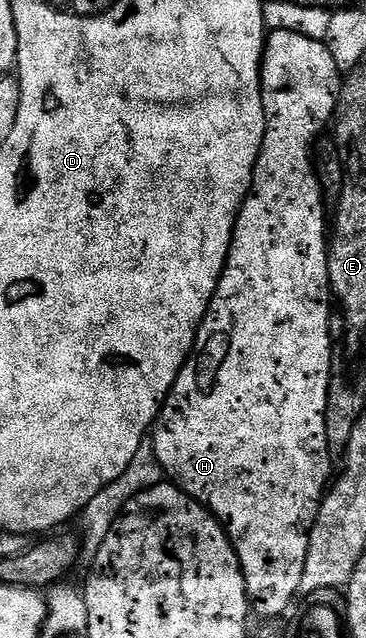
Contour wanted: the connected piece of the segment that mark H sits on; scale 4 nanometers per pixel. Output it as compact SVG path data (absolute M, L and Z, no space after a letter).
M279 29L266 38L263 47L263 106L265 107L265 139L255 164L255 174L251 180L251 191L239 209L239 218L235 221L235 230L231 236L231 250L223 268L221 279L217 283L215 297L209 303L203 325L195 337L195 348L191 356L183 364L183 370L163 404L159 418L153 426L153 440L157 459L161 463L164 474L193 500L204 505L216 517L219 524L227 530L227 538L235 548L239 557L239 565L243 568L243 578L247 584L247 596L253 602L253 609L259 613L268 613L275 617L283 613L291 605L295 593L300 592L301 575L305 571L305 559L309 551L311 528L319 514L319 504L323 502L325 490L329 485L331 473L331 457L333 451L329 447L329 439L325 431L325 415L327 414L327 396L331 386L331 318L333 316L333 298L329 283L329 267L327 266L327 247L329 244L329 221L323 218L323 197L325 190L319 183L316 162L311 162L311 148L315 140L323 133L323 128L332 124L335 116L335 104L339 102L339 86L341 84L341 66L333 59L331 49L322 40L314 41L303 33L294 33L291 29Z

